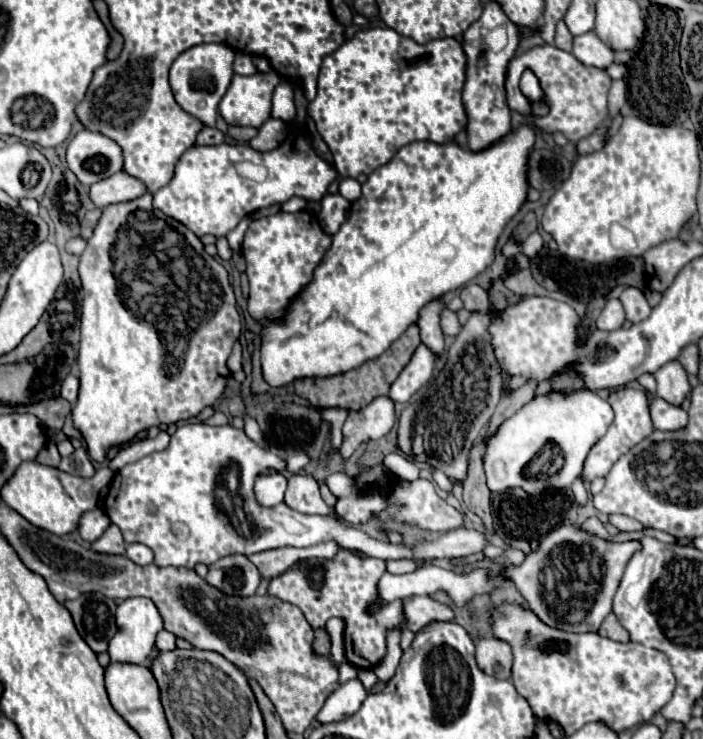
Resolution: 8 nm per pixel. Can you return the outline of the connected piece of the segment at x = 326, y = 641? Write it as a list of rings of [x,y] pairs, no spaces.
[[[317,628],[315,630],[315,652],[317,654],[329,654],[329,648],[331,648],[331,636],[327,636],[327,630],[325,628]]]

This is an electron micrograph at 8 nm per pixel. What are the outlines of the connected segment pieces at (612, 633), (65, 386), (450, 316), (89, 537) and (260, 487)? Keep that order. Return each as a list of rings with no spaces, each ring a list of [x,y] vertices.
[[[613,612],[603,620],[603,624],[599,628],[599,634],[607,636],[611,640],[617,640],[617,642],[629,642],[629,632],[619,624],[619,620]]]
[[[71,372],[71,374],[67,374],[67,378],[65,378],[63,384],[61,384],[61,396],[63,396],[65,400],[69,400],[71,404],[75,404],[75,400],[77,400],[77,390],[79,390],[79,380],[77,380],[77,374]]]
[[[443,310],[443,314],[441,314],[441,328],[443,328],[443,334],[457,336],[459,328],[461,328],[461,322],[459,322],[457,314],[451,312],[451,310]]]
[[[95,508],[95,510],[85,512],[85,514],[81,516],[79,526],[77,526],[77,532],[79,532],[79,536],[81,536],[83,540],[93,542],[93,540],[97,540],[97,538],[103,534],[103,530],[105,530],[107,526],[109,526],[109,516],[107,516],[101,508]]]
[[[263,474],[255,480],[255,500],[265,508],[273,508],[283,502],[283,494],[287,488],[287,478],[281,474]]]

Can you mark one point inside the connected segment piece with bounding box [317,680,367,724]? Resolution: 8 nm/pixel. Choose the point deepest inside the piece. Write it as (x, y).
(344, 702)

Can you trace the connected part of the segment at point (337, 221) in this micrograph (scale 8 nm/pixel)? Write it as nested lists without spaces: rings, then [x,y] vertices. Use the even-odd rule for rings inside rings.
[[[337,192],[325,194],[321,200],[321,214],[319,214],[323,230],[333,236],[347,218],[347,210],[349,210],[349,200],[345,200],[341,194]]]

